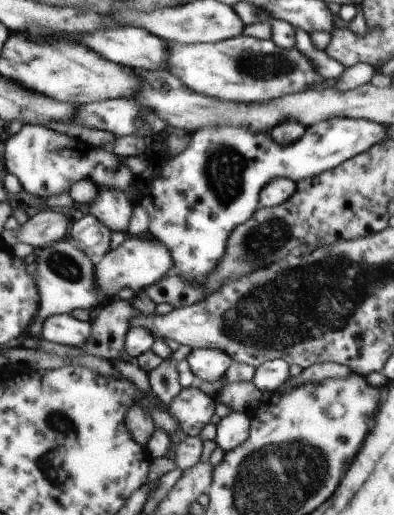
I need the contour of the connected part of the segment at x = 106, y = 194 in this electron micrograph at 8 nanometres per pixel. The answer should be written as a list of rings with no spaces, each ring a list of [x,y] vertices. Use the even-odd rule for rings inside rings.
[[[97,189],[94,201],[88,205],[85,212],[91,213],[101,224],[111,232],[127,234],[129,216],[133,204],[123,191],[113,189]]]

